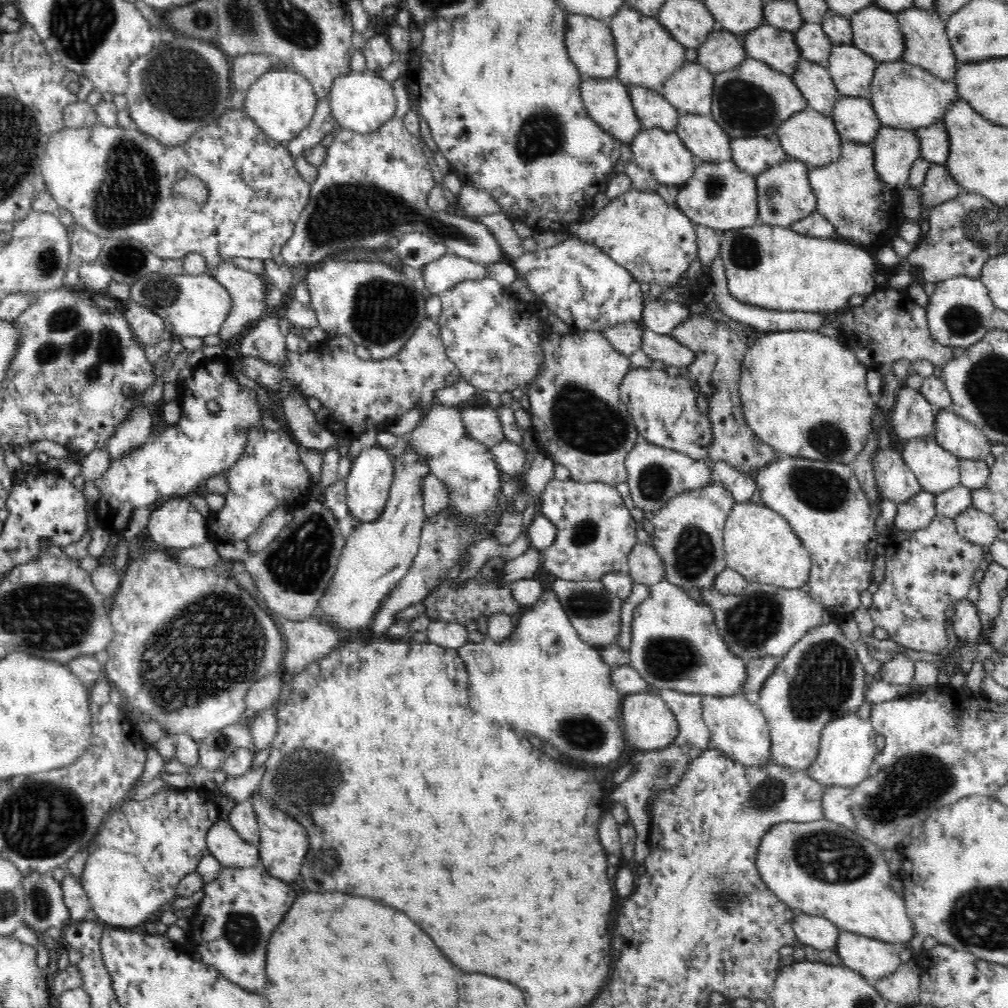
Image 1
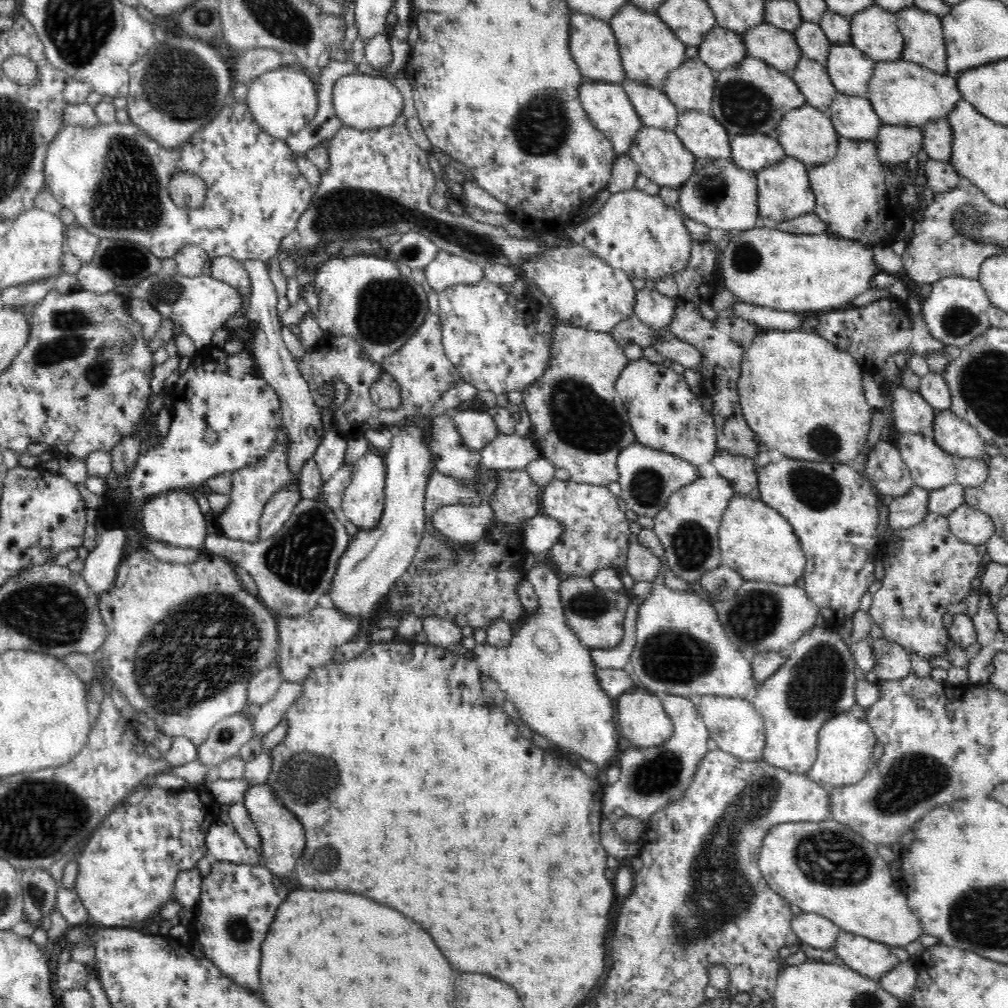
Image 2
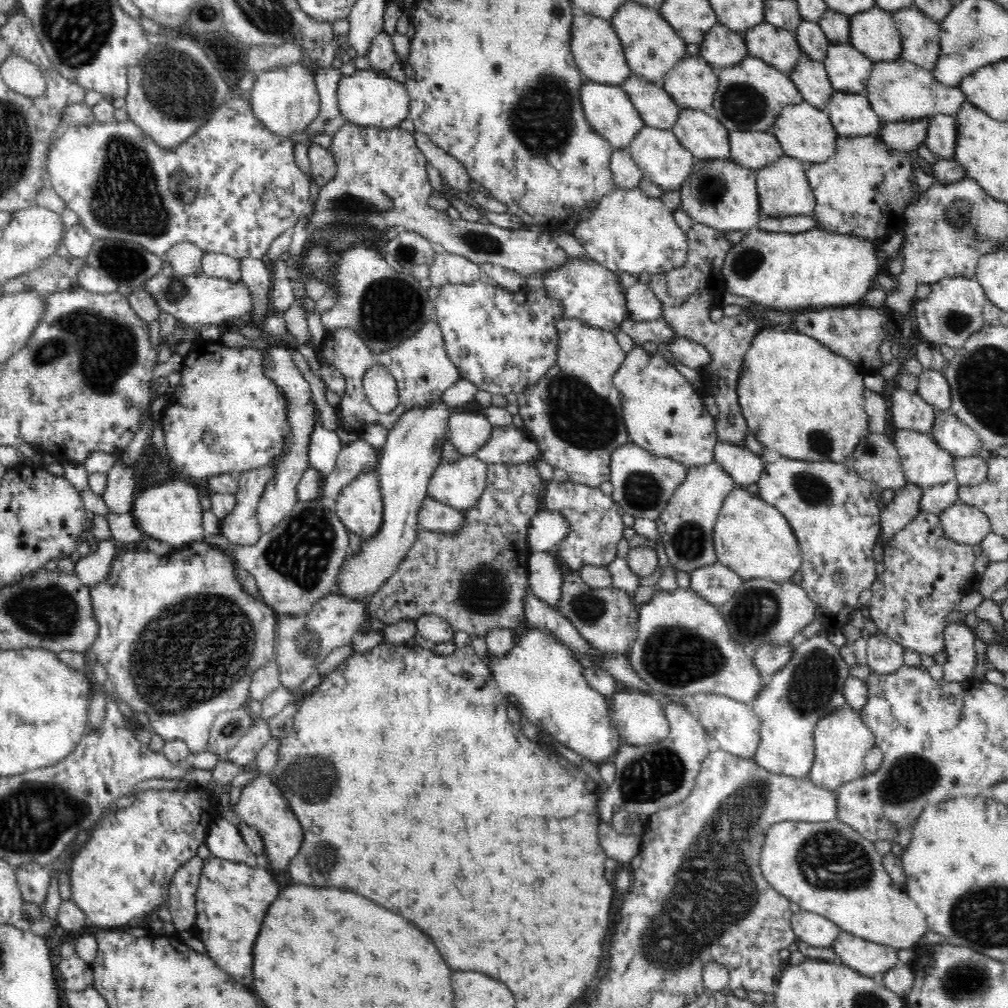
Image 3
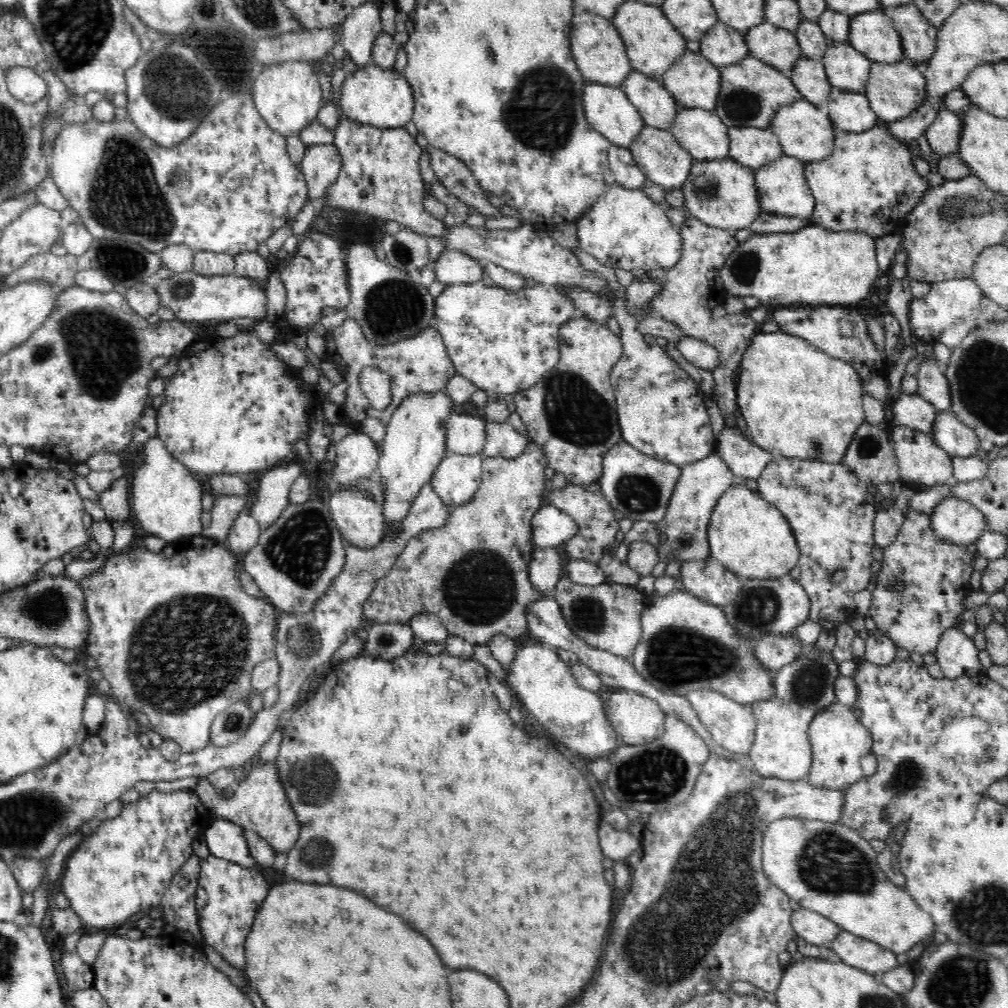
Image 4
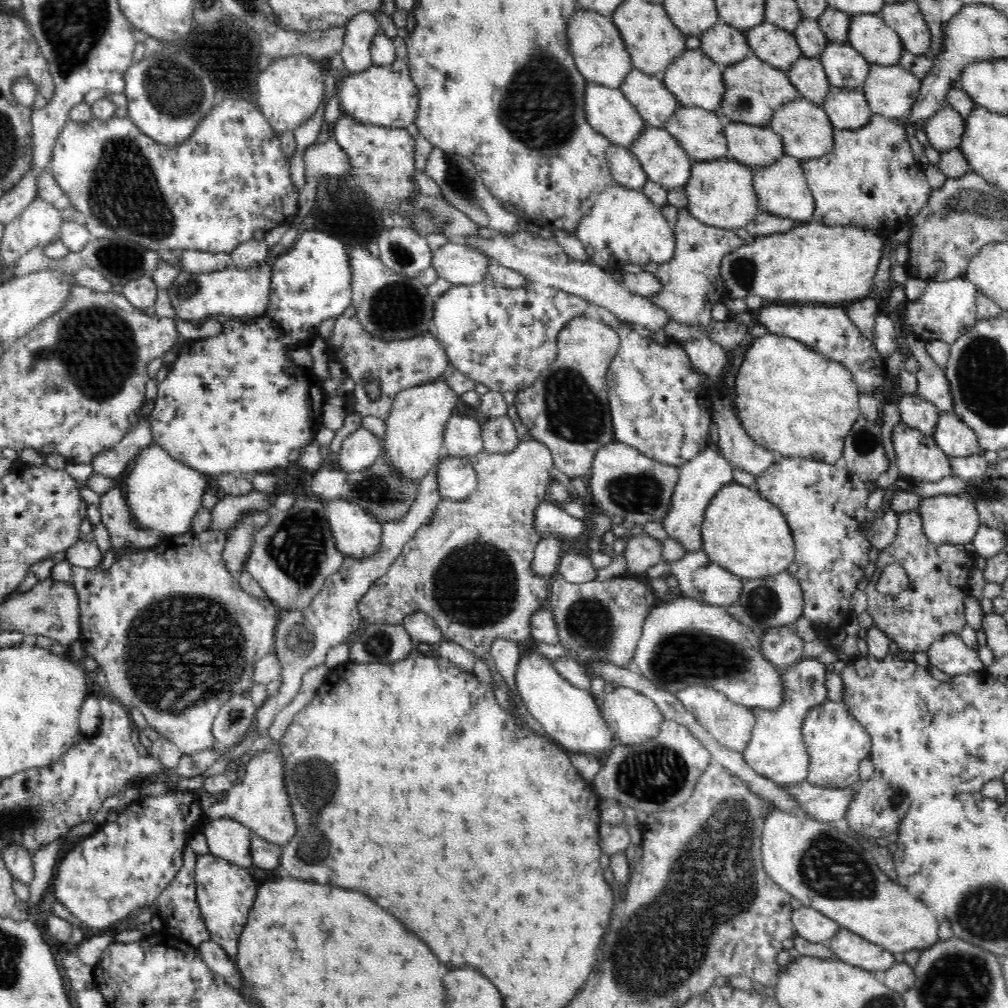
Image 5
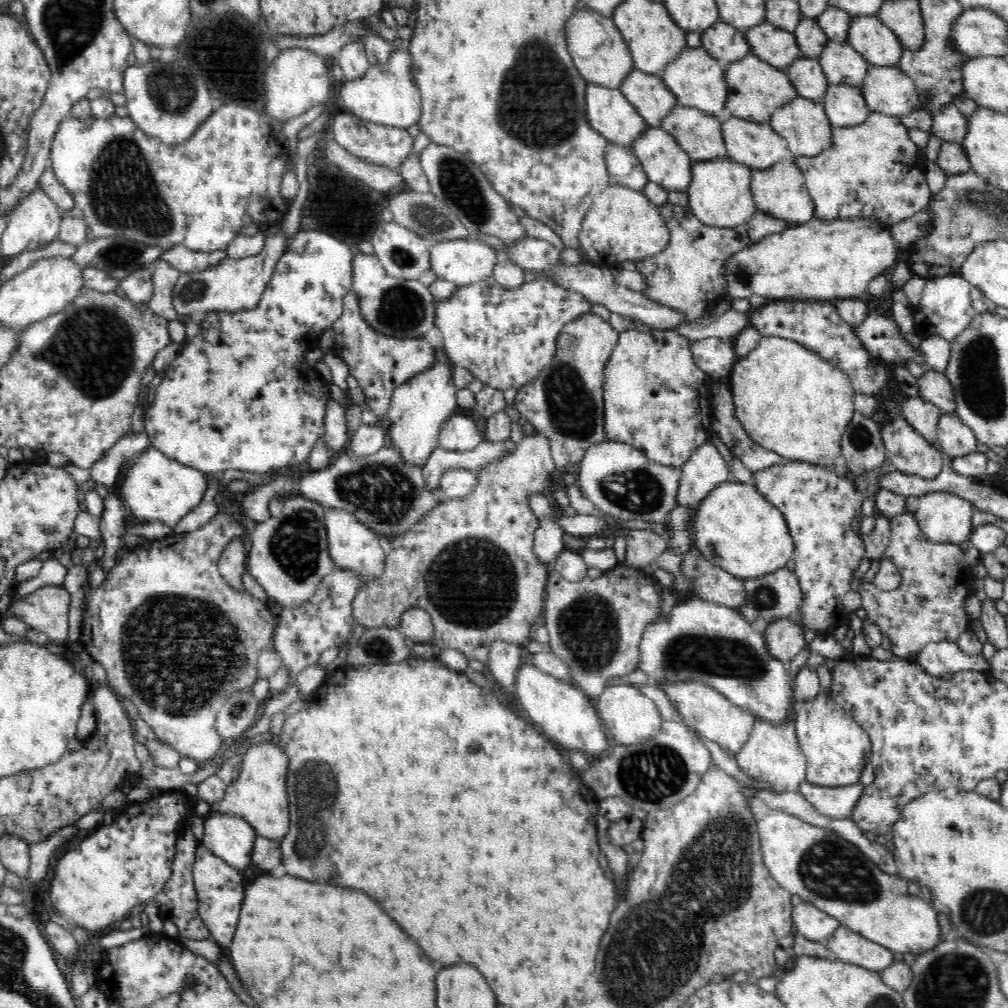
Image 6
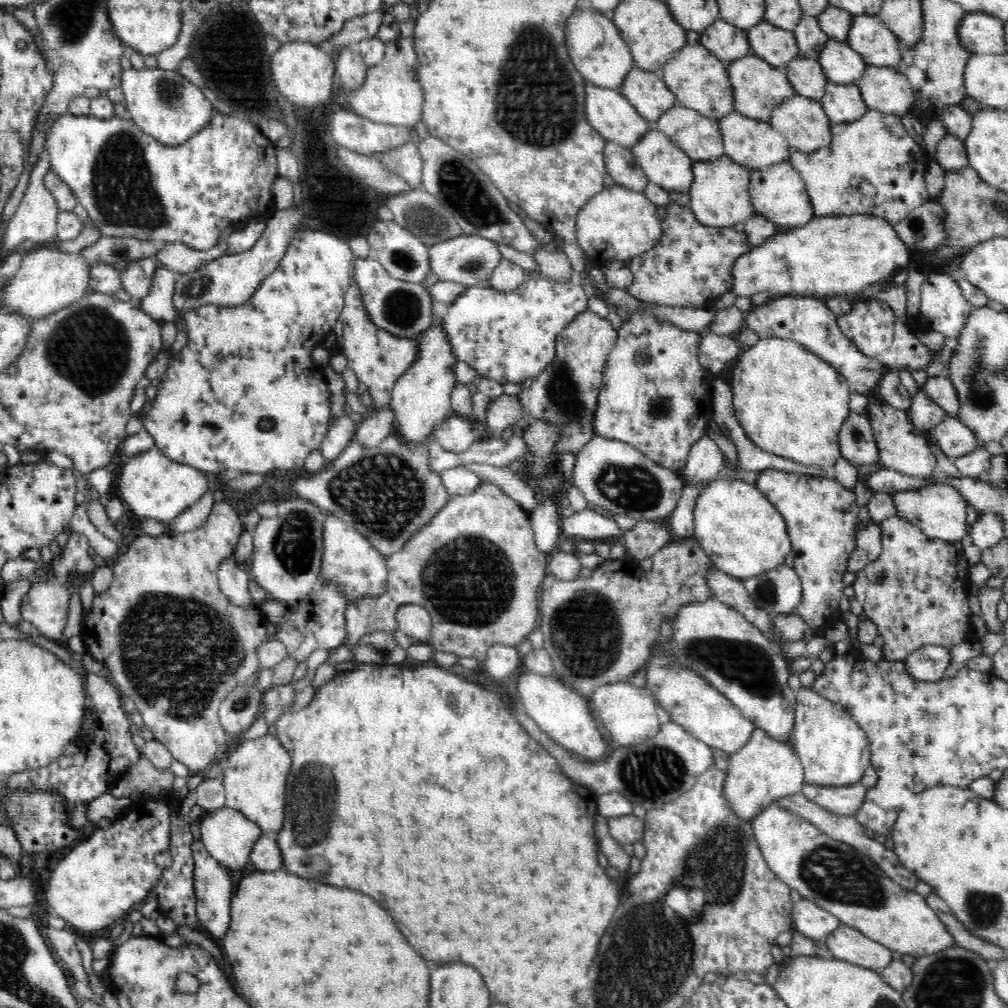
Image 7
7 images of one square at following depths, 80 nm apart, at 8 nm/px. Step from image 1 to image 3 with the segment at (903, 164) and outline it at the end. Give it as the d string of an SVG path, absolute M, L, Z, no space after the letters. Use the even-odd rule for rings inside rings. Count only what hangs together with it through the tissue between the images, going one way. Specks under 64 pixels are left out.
M924 116L912 122L882 123L878 135L889 150L912 152L925 142L931 117Z

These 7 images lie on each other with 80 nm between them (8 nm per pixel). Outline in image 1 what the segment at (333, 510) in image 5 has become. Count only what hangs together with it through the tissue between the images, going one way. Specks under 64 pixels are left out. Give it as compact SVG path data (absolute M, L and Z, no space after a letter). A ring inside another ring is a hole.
M378 445L362 450L352 462L351 470L345 479L346 504L351 515L362 523L380 518L385 510L392 480L394 480L394 461L390 451Z

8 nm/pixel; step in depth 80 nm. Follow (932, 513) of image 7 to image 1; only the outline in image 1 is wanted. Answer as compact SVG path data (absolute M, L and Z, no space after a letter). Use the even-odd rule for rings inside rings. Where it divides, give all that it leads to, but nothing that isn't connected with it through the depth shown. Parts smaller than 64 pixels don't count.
M973 506L954 519L954 525L960 536L974 544L990 546L998 538L997 522Z

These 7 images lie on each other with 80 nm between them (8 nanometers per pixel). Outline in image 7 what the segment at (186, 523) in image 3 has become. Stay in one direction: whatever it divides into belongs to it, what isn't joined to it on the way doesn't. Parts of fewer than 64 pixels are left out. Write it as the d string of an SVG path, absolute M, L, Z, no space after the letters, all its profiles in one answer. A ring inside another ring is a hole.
M155 446L129 458L118 478L120 498L126 500L136 518L152 518L160 523L171 523L186 508L198 502L208 490L205 473L168 458Z

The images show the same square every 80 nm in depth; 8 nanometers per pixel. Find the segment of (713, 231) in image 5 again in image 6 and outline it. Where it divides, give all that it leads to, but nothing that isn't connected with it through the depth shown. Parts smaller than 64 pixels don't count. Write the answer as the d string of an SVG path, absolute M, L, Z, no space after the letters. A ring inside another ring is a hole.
M674 205L672 218L669 222L666 222L666 226L669 235L666 248L658 254L652 254L636 262L639 275L644 277L641 293L652 302L669 307L674 311L680 311L690 320L698 320L706 314L710 302L714 302L715 299L719 299L720 296L726 294L726 265L730 258L740 250L751 246L753 242L749 239L749 236L742 236L733 229L718 229L718 227L706 226L692 214L689 205Z

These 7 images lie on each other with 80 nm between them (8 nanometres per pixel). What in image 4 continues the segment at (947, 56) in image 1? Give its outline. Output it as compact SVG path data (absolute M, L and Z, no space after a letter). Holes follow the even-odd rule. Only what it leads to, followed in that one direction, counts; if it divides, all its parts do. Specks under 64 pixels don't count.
M912 2L904 6L888 6L883 12L900 34L905 58L922 61L924 65L929 62L936 50L937 30L921 10Z

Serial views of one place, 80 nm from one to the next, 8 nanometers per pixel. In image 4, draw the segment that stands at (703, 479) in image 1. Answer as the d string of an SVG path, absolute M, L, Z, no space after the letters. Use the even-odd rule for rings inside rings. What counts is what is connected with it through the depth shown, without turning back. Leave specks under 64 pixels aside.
M622 440L604 454L602 476L596 480L596 484L600 485L600 493L608 499L616 513L622 513L624 518L634 522L648 520L656 524L664 519L673 488L680 475L680 467L652 458Z

